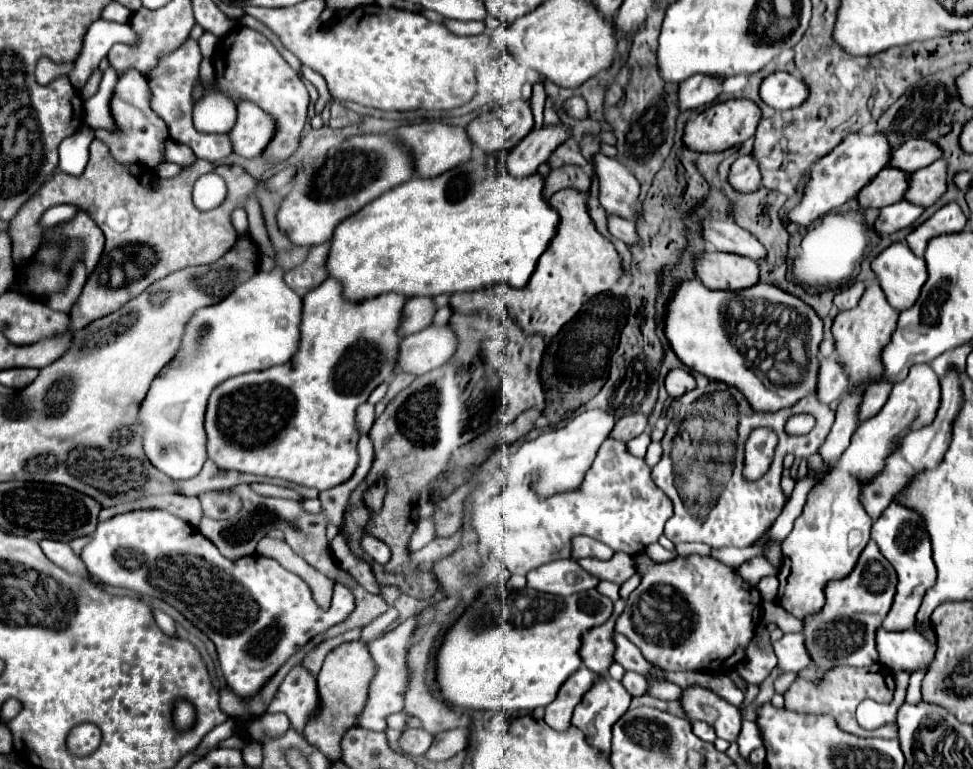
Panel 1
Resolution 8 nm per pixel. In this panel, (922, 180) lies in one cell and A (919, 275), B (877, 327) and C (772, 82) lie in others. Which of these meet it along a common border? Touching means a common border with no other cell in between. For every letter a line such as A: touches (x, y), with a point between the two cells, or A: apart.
A: apart
B: apart
C: apart

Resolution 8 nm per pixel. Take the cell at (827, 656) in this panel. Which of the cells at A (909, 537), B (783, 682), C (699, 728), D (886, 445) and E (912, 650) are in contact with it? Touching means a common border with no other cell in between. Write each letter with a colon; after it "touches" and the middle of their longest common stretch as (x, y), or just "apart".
A: touches (894, 571)
B: apart
C: apart
D: touches (836, 580)
E: touches (875, 645)

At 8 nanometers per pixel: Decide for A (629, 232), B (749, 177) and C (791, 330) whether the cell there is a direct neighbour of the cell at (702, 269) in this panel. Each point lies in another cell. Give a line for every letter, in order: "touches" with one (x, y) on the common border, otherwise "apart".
A: apart
B: apart
C: touches (725, 289)

